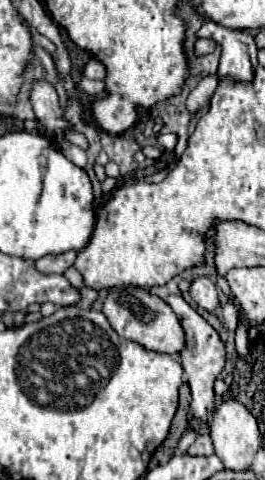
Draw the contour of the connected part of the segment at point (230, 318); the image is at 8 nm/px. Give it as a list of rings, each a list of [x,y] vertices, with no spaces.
[[[231,301],[223,307],[223,318],[227,325],[228,331],[235,332],[238,323],[237,310]]]

